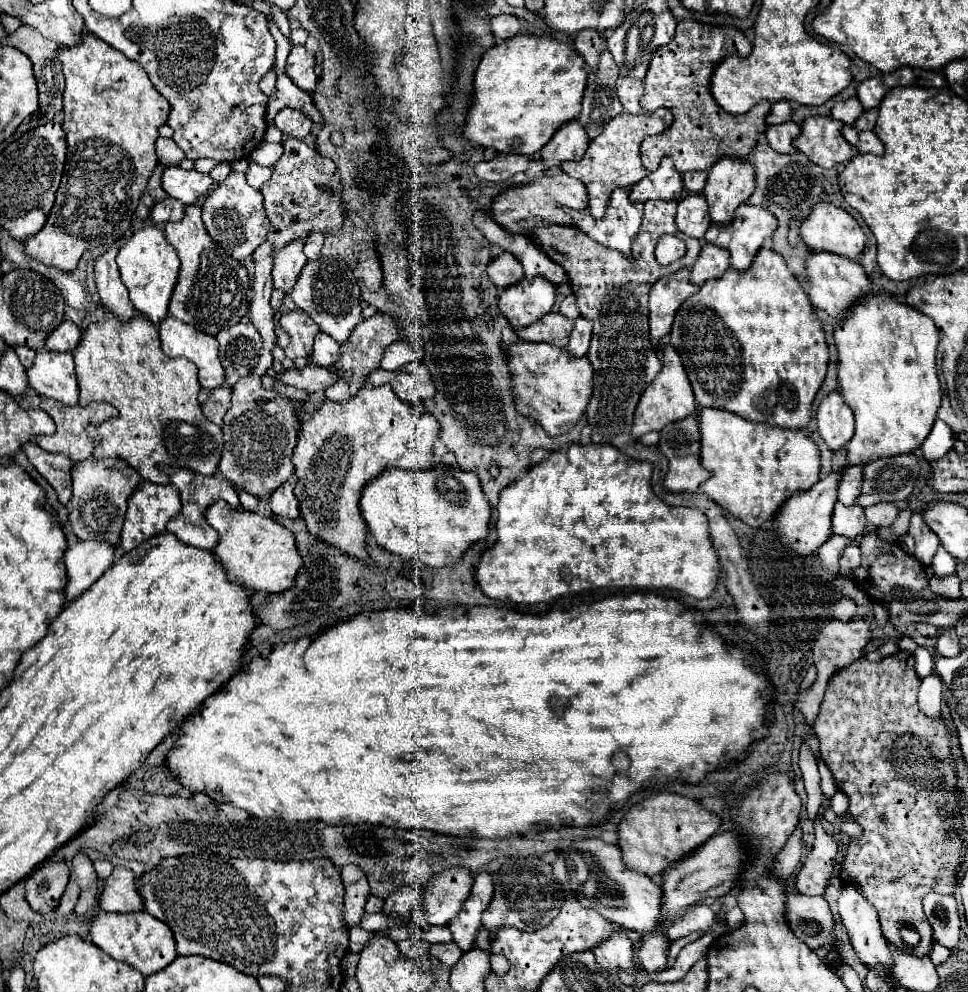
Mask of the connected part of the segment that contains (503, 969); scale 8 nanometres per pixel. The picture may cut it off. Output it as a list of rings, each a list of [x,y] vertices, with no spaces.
[[[490,953],[490,964],[491,970],[500,975],[505,974],[510,968],[510,963],[504,958],[504,956],[493,953]]]

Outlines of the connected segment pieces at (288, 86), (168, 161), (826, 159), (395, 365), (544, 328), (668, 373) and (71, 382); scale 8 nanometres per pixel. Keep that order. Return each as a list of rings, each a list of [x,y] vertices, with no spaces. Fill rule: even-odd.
[[[282,60],[282,62],[276,62],[276,74],[278,74],[276,90],[278,90],[278,92],[276,92],[276,94],[270,98],[270,102],[268,102],[266,122],[272,124],[272,120],[274,120],[274,116],[276,116],[278,110],[282,110],[284,106],[292,106],[292,108],[302,110],[312,122],[316,122],[316,124],[324,124],[322,114],[316,110],[316,106],[314,106],[310,94],[304,92],[304,90],[300,90],[300,88],[288,78],[284,66],[286,66],[284,60]]]
[[[170,138],[156,140],[156,154],[158,154],[160,164],[164,166],[176,166],[184,158],[184,152]]]
[[[808,116],[800,126],[802,132],[794,140],[794,146],[822,168],[848,162],[858,150],[844,140],[840,128],[842,124],[832,116]]]
[[[400,340],[400,342],[394,342],[392,346],[388,346],[388,350],[384,352],[384,358],[382,358],[380,366],[382,366],[384,370],[394,372],[394,370],[400,370],[402,366],[418,360],[418,358],[420,358],[420,356],[418,356],[416,348],[414,348],[414,346],[408,346],[408,342],[402,342],[402,340]]]
[[[548,312],[528,328],[516,330],[516,336],[526,342],[546,342],[552,346],[568,346],[568,336],[574,322],[558,312]]]
[[[666,344],[664,346],[664,356],[662,356],[662,370],[660,374],[646,386],[644,394],[640,396],[640,402],[636,406],[636,414],[634,414],[634,424],[632,424],[632,436],[638,440],[642,438],[646,432],[660,432],[664,426],[678,422],[690,414],[696,412],[696,402],[694,402],[694,394],[692,394],[692,386],[688,382],[686,370],[680,362],[680,356],[676,354],[676,350]]]
[[[40,348],[36,354],[36,362],[26,370],[26,376],[30,388],[34,388],[40,396],[76,406],[78,382],[70,352],[48,352]]]

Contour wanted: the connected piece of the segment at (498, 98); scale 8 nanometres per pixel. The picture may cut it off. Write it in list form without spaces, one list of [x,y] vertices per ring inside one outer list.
[[[518,34],[484,52],[474,74],[474,92],[462,134],[500,154],[532,156],[542,150],[556,128],[580,116],[584,88],[584,58],[572,46],[546,36]]]

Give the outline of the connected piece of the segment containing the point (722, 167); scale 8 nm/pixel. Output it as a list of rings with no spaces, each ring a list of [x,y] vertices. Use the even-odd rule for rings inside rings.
[[[722,158],[708,170],[704,196],[708,200],[708,212],[714,224],[728,224],[734,218],[734,210],[748,200],[754,190],[754,166],[744,158]]]

